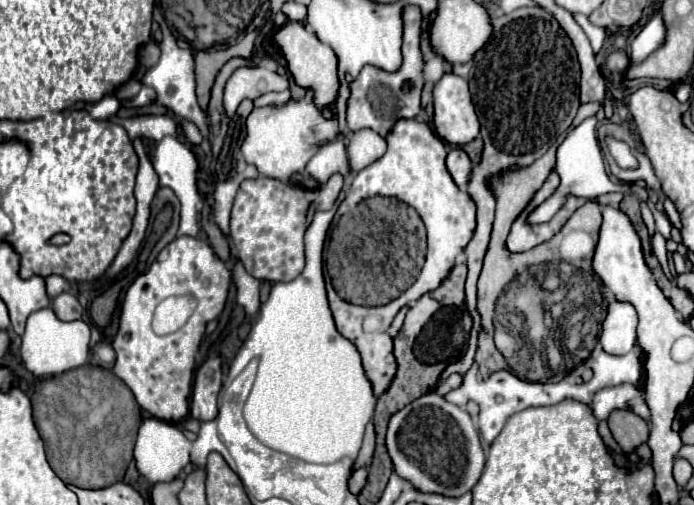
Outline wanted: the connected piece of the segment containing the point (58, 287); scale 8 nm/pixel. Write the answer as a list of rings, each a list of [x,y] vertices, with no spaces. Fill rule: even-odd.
[[[49,276],[49,278],[45,278],[45,288],[47,288],[47,296],[53,300],[57,294],[68,291],[71,284],[67,280],[63,280],[61,276]]]

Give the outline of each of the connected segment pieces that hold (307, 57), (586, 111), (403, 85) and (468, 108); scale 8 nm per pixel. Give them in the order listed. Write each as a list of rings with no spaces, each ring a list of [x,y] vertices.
[[[287,20],[287,24],[281,26],[273,34],[271,40],[281,50],[283,58],[287,60],[287,68],[289,68],[295,84],[311,90],[313,102],[319,108],[319,112],[325,118],[331,118],[329,108],[335,104],[337,94],[339,94],[339,76],[337,76],[337,56],[335,56],[335,52],[329,46],[325,46],[311,28],[307,28],[303,22],[297,22],[297,20]]]
[[[589,102],[589,104],[583,104],[583,106],[579,108],[579,112],[577,112],[577,116],[575,116],[572,122],[571,129],[575,128],[575,126],[579,126],[585,118],[595,116],[599,108],[601,108],[601,102]]]
[[[407,6],[405,8],[403,22],[405,22],[405,30],[403,30],[403,66],[397,72],[385,72],[385,70],[379,70],[375,66],[365,66],[355,80],[349,78],[351,98],[349,98],[349,104],[347,104],[347,124],[349,124],[349,130],[353,130],[353,132],[361,130],[361,128],[371,128],[377,134],[385,136],[389,132],[389,128],[397,120],[401,120],[401,118],[417,118],[419,112],[421,112],[419,98],[421,98],[421,88],[423,88],[423,56],[421,56],[421,50],[419,50],[421,12],[417,10],[417,6]]]
[[[445,74],[433,90],[433,104],[435,132],[445,142],[463,146],[479,136],[479,120],[465,78]]]

